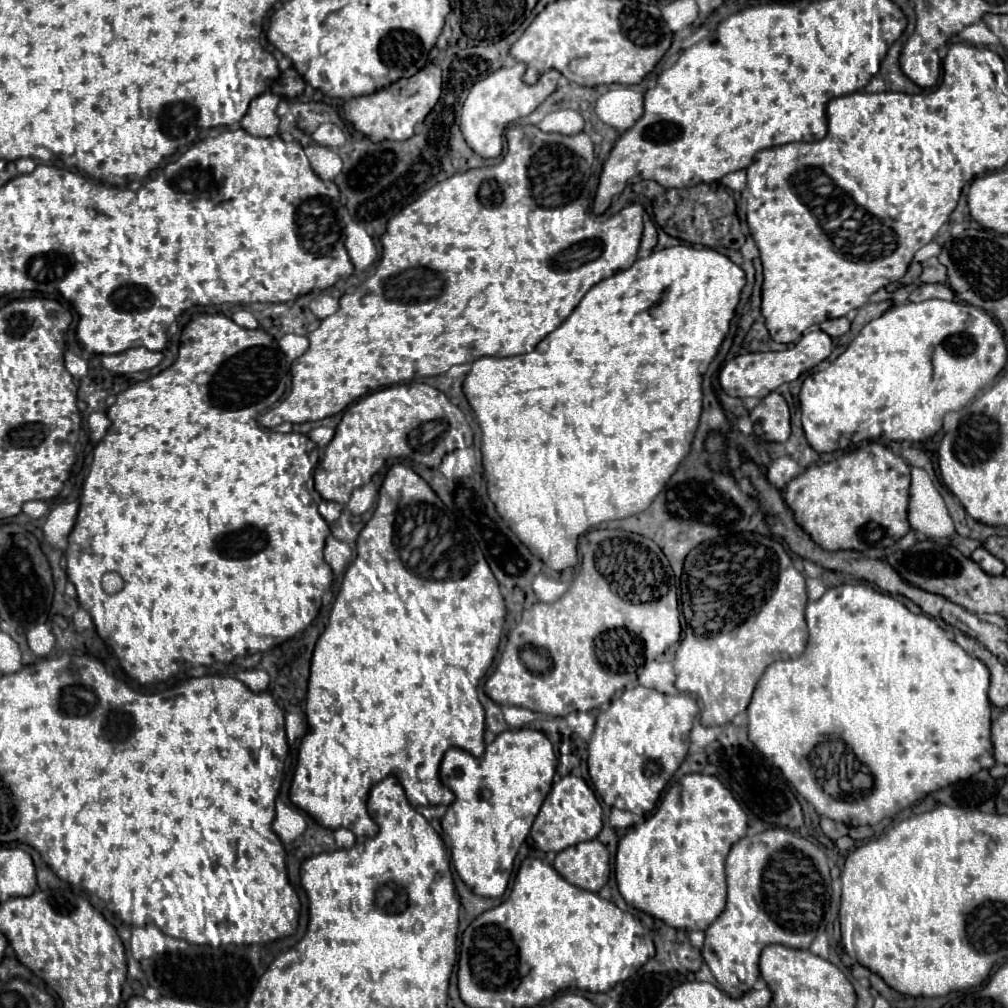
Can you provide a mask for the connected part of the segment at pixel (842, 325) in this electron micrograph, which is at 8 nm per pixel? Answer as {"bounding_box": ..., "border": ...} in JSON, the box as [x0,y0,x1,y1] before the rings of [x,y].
{"bounding_box":[819,317,849,337],"border":[[[837,317],[837,319],[829,319],[829,321],[823,321],[819,327],[827,333],[827,335],[831,335],[831,337],[841,337],[841,335],[845,335],[847,331],[849,331],[849,319],[847,317]]]}

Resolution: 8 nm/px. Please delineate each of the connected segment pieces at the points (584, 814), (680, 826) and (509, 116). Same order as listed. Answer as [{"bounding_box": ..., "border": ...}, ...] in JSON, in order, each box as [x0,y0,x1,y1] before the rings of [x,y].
[{"bounding_box":[531,775,603,853],"border":[[[567,775],[559,783],[555,783],[551,793],[547,795],[547,799],[531,827],[531,837],[541,851],[559,853],[581,841],[595,839],[599,835],[601,827],[603,827],[603,809],[597,801],[593,789],[581,777]]]},{"bounding_box":[615,773,747,931],"border":[[[689,773],[675,783],[663,797],[655,815],[645,819],[639,827],[631,827],[619,841],[619,857],[615,857],[615,877],[619,893],[627,905],[665,921],[675,929],[705,931],[725,909],[725,857],[737,839],[747,835],[747,815],[731,795],[729,789],[713,775]]]},{"bounding_box":[461,63,561,157],"border":[[[517,63],[515,67],[501,67],[471,87],[469,97],[465,99],[463,111],[461,111],[461,131],[465,141],[477,155],[499,157],[503,151],[505,127],[511,121],[533,113],[557,89],[557,79],[561,77],[559,71],[551,69],[543,73],[535,85],[523,83],[523,71],[525,71],[523,63]]]}]

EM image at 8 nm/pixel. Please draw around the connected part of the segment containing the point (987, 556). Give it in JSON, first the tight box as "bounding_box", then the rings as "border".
{"bounding_box":[971,547,1005,575],"border":[[[979,547],[973,551],[971,559],[989,575],[1003,575],[1005,571],[1005,563],[1001,563],[1001,559],[997,559],[995,555],[991,555],[985,547]]]}

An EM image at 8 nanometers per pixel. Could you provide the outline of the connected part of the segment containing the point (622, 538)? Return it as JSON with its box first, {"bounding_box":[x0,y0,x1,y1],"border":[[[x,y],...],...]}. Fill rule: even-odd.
{"bounding_box":[485,529,679,717],"border":[[[593,529],[581,537],[581,553],[581,573],[569,591],[555,603],[535,603],[523,611],[521,623],[509,633],[495,673],[485,683],[485,693],[497,705],[517,705],[553,717],[565,717],[573,713],[573,707],[577,711],[599,709],[627,683],[637,681],[637,669],[645,663],[647,655],[653,661],[679,641],[677,589],[669,587],[661,599],[637,599],[641,591],[649,591],[649,583],[657,583],[657,575],[665,575],[667,557],[661,555],[661,547],[655,541],[621,529]],[[623,585],[629,585],[627,593],[619,589]]]}

